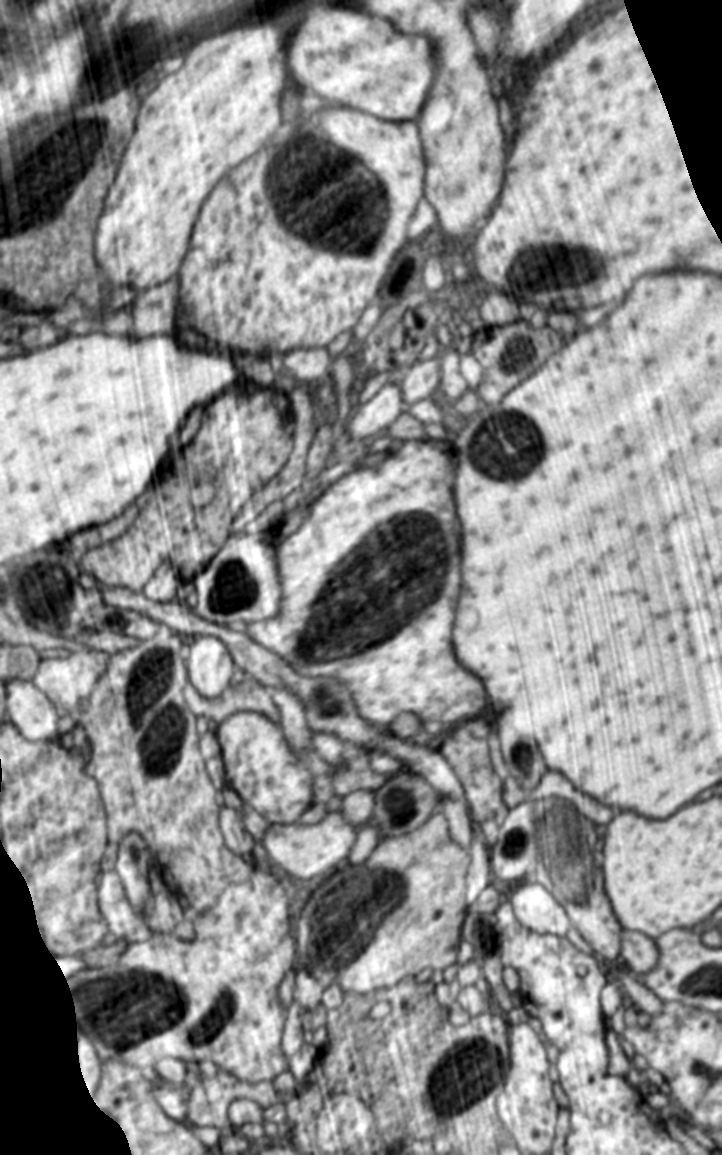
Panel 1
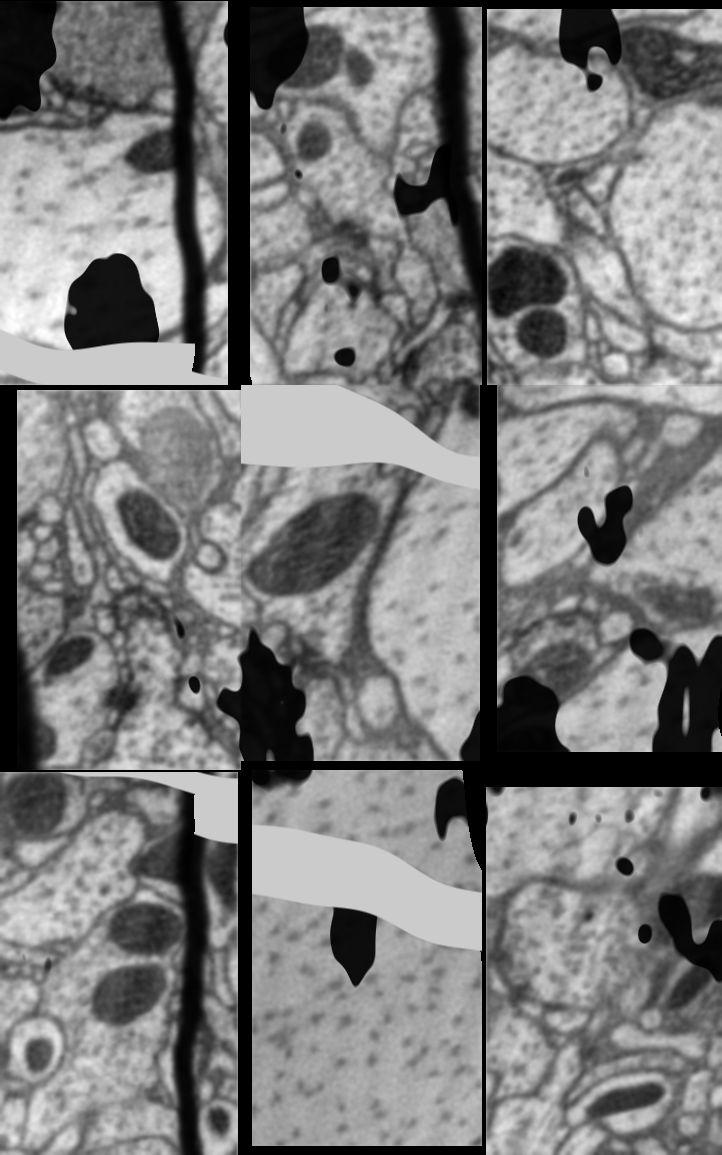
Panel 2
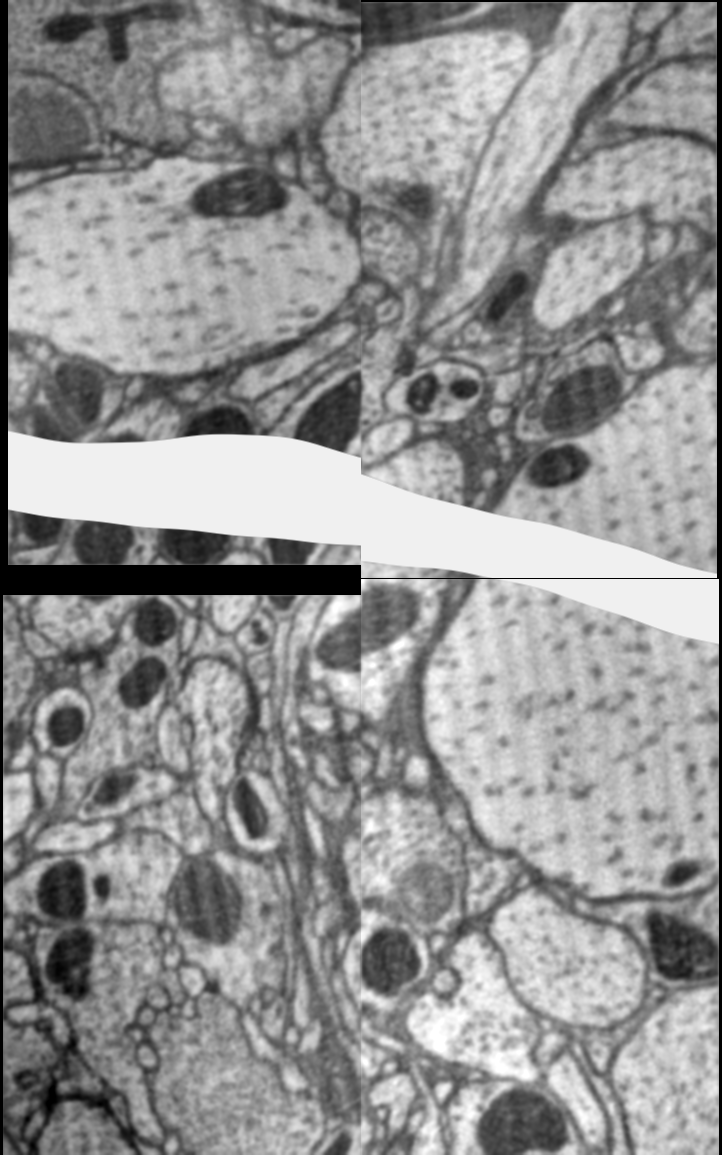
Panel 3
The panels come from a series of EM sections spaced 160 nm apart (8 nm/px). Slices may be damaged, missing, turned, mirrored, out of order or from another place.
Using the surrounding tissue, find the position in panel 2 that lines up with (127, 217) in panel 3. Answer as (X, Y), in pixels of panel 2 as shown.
(71, 174)

